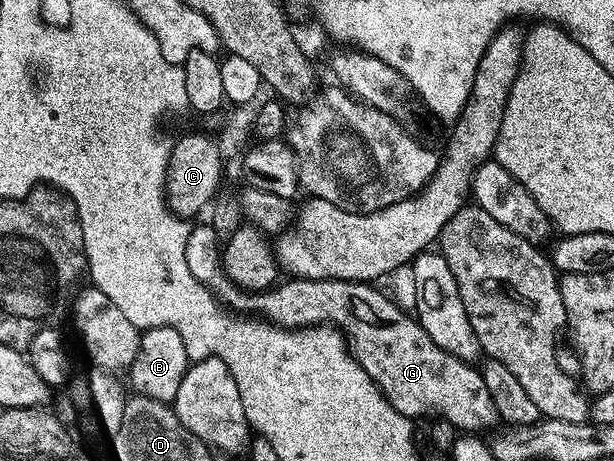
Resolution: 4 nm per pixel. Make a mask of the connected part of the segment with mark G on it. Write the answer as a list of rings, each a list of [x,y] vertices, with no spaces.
[[[291,278],[286,282],[290,283],[283,282],[277,289],[271,289],[257,296],[258,307],[267,314],[265,316],[287,329],[326,321],[322,319],[332,319],[336,322],[333,324],[339,325],[349,335],[355,358],[374,378],[375,383],[382,388],[386,399],[400,414],[408,416],[411,421],[417,420],[417,415],[433,414],[434,417],[448,420],[462,433],[486,433],[482,431],[499,426],[498,410],[492,401],[488,385],[484,385],[481,370],[440,349],[440,345],[436,345],[436,341],[432,341],[432,337],[424,333],[417,318],[413,314],[405,315],[384,292],[374,288],[377,286],[370,283],[347,283],[345,279]]]

